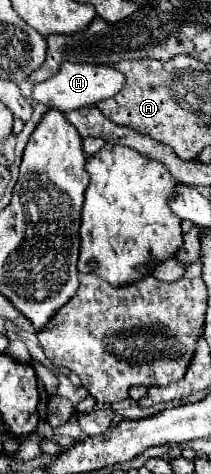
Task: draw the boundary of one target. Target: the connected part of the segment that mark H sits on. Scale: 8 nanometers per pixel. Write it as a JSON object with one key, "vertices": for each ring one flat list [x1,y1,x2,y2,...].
{"vertices":[[67,61,67,63,63,63,63,67,59,69,57,75,35,85,33,99,47,105,47,107,57,107,63,113,69,113,73,109,89,107,89,105,95,105,95,103,115,95,123,85,125,85,125,75,121,71,117,71,115,67]]}

